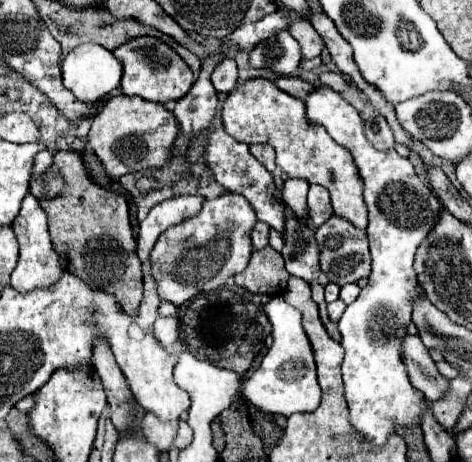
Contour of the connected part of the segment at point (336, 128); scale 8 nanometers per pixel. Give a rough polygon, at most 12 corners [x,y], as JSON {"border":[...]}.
{"border":[[320,85],[306,113],[352,153],[374,257],[338,329],[352,425],[384,445],[426,409],[400,349],[414,255],[442,203]]}

